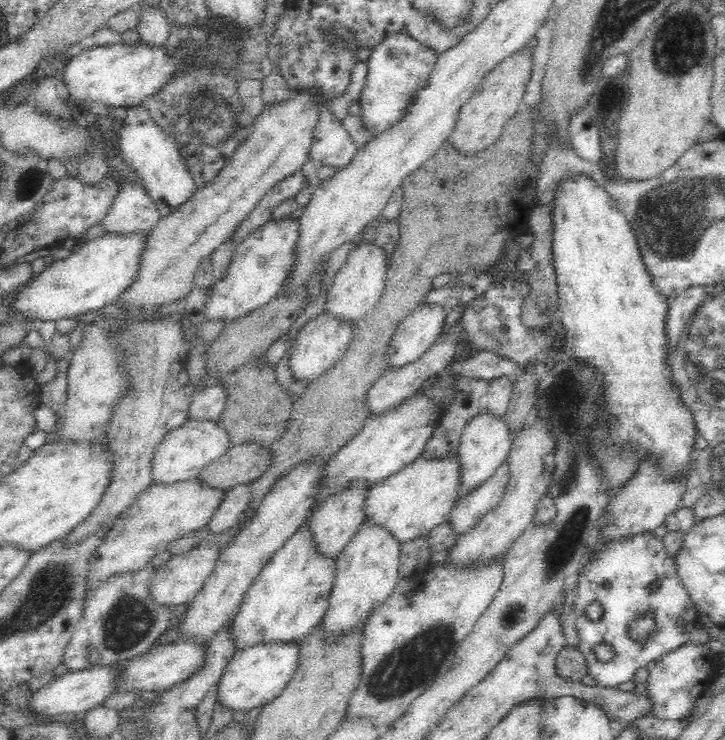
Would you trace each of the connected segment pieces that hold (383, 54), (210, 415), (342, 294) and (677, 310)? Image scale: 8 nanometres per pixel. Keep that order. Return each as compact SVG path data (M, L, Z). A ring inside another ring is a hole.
M392 32L373 50L368 60L367 81L361 90L362 121L365 127L374 135L380 130L396 123L402 115L414 94L426 86L429 74L436 64L437 55L407 32Z
M204 384L192 393L189 404L189 418L200 420L208 419L218 421L219 415L225 407L226 393L220 385Z
M378 242L353 243L346 262L331 280L325 307L342 314L344 318L354 318L356 321L362 318L368 310L372 310L384 292L390 259L391 254Z
M694 284L684 288L680 294L672 298L667 320L672 351L683 334L684 326L691 321L692 314L703 304L708 295L704 284Z

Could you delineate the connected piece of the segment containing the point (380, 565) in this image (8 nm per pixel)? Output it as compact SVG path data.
M368 514L348 544L337 553L338 566L336 588L332 604L323 618L327 630L348 630L353 623L360 622L372 606L380 606L392 593L399 580L399 552L401 542L396 535L374 514Z

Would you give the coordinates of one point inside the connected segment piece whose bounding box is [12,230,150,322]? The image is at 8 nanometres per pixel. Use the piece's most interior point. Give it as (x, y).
(104, 267)

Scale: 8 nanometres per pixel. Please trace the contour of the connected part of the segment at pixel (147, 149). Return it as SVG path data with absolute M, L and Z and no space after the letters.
M140 106L132 107L130 110L118 144L122 162L130 168L156 203L160 217L168 217L175 213L179 206L190 201L198 193L199 187L191 169L174 140L160 127L154 126L147 112Z

